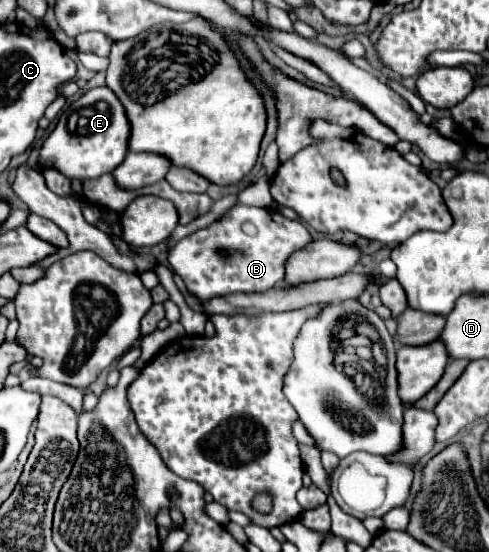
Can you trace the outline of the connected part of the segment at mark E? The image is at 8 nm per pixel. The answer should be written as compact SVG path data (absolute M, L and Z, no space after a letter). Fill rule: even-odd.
M102 87L102 95L92 89L90 97L84 95L70 103L58 117L56 129L48 135L40 151L40 165L54 167L68 179L96 179L104 173L112 173L128 153L130 125L124 105L112 93L112 89Z

